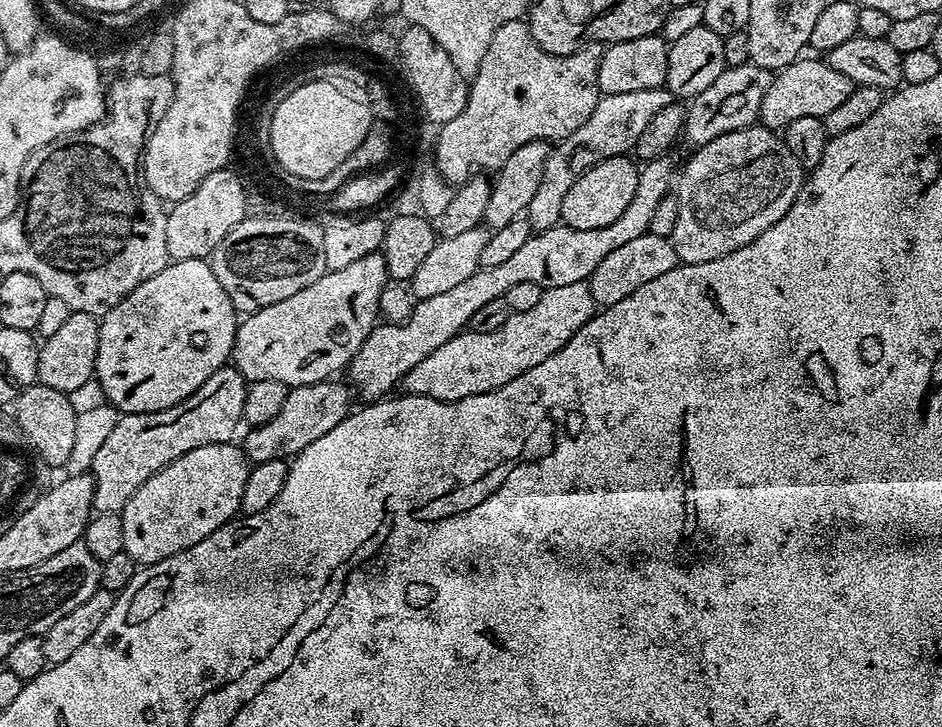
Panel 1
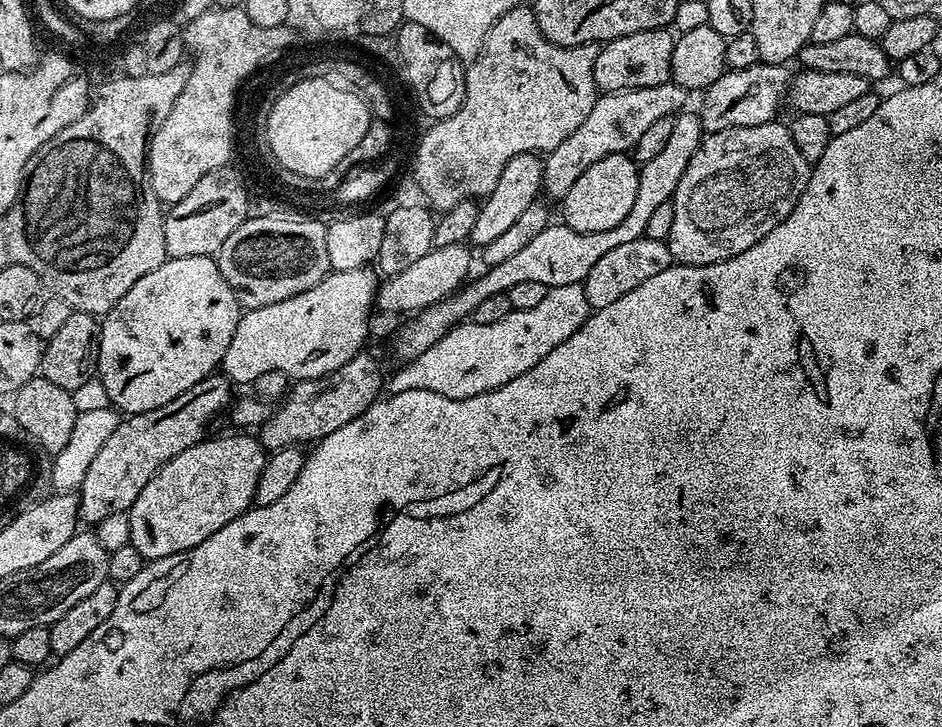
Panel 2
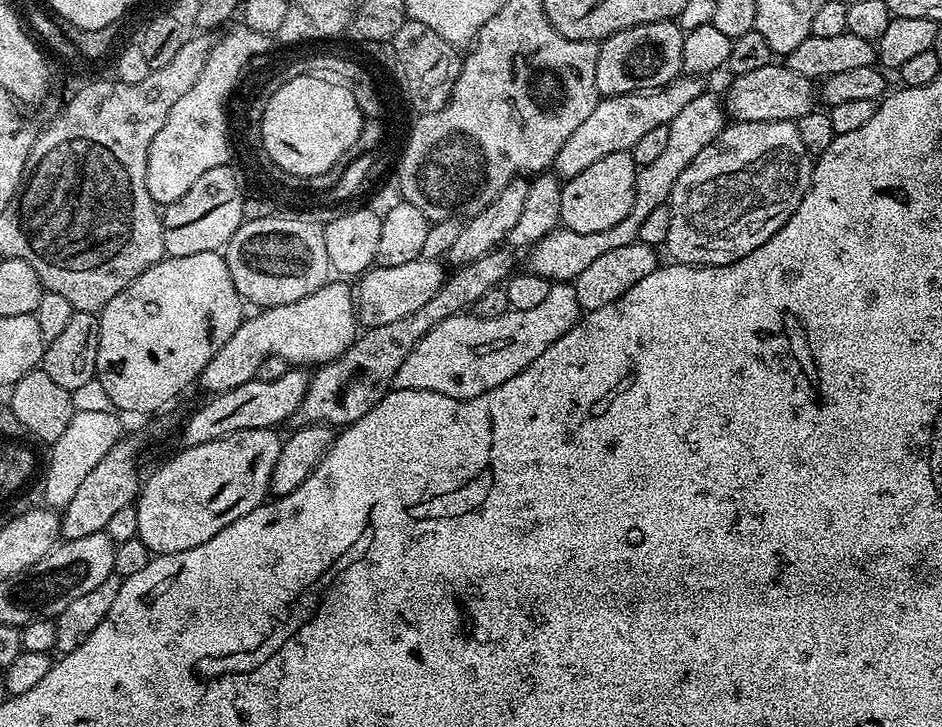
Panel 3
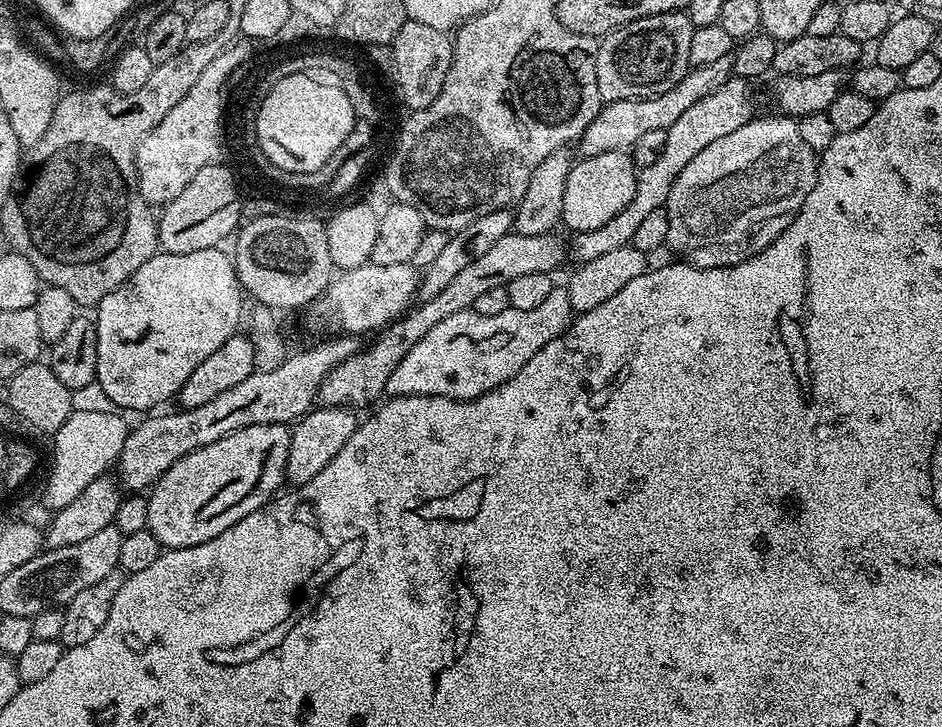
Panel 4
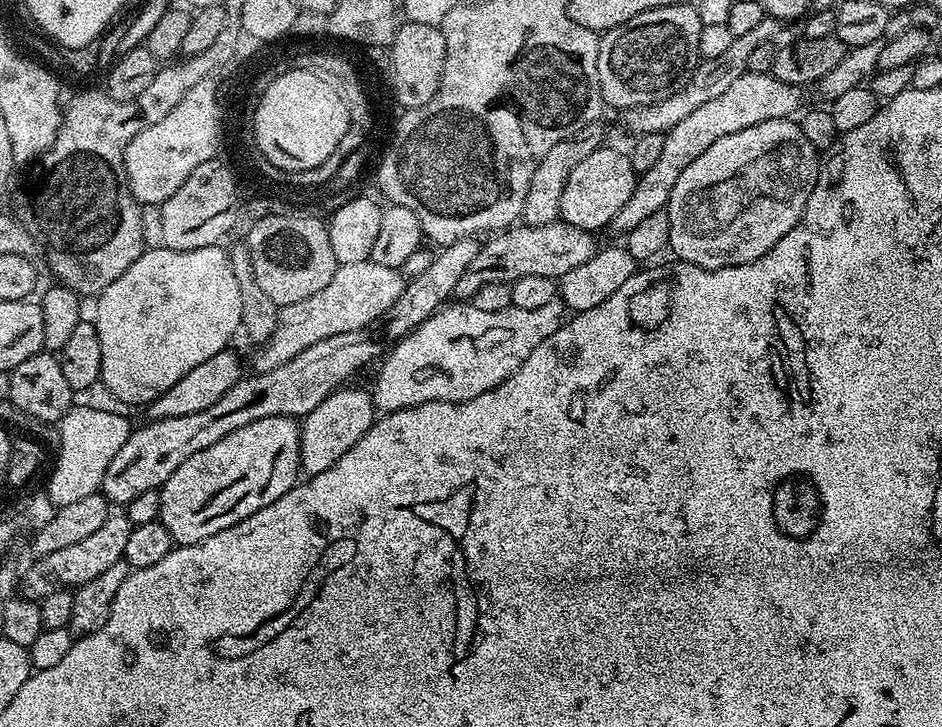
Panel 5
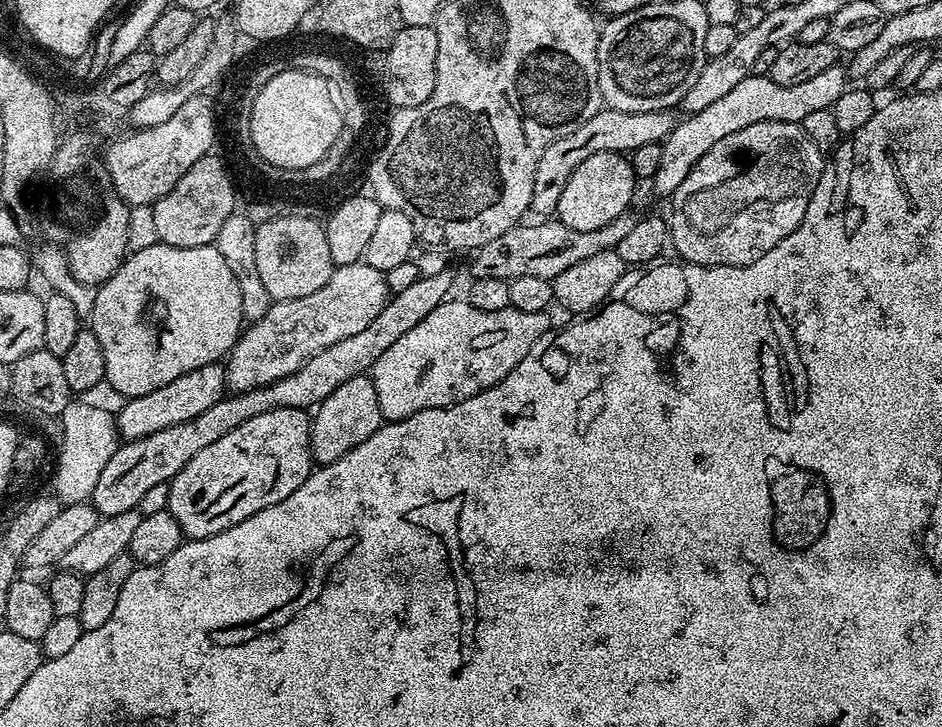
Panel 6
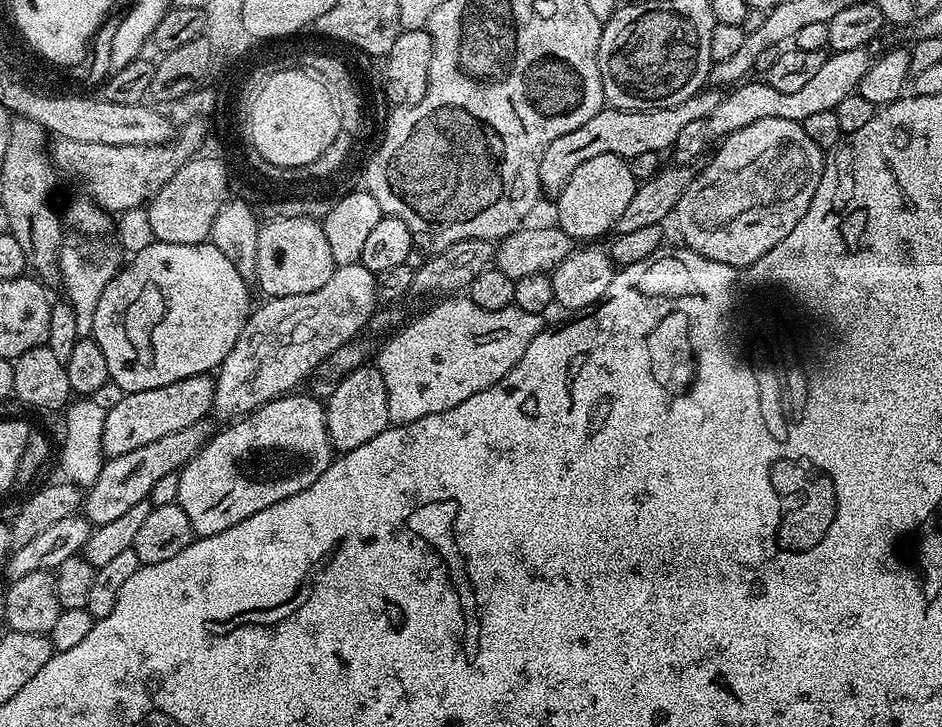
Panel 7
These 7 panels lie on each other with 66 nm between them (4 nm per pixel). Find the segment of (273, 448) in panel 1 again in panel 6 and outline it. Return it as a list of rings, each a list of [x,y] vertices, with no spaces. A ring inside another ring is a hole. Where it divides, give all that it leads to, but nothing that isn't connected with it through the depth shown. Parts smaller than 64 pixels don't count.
[[[629,210],[618,214],[614,222],[598,226],[598,230],[574,230],[558,218],[544,218],[536,222],[540,224],[521,222],[515,228],[506,230],[506,234],[498,234],[498,238],[475,249],[473,256],[476,257],[472,260],[471,275],[510,281],[514,278],[523,278],[527,274],[553,281],[558,274],[562,274],[562,270],[591,258],[593,254],[615,250],[618,242],[622,242],[622,237],[639,222],[640,218],[639,211]]]

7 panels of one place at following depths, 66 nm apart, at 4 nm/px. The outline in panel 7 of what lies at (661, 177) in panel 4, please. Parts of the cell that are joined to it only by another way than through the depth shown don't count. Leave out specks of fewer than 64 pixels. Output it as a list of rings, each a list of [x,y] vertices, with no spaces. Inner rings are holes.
[[[859,48],[853,52],[832,52],[825,55],[822,70],[818,70],[818,74],[810,78],[810,82],[803,84],[802,90],[794,90],[794,94],[782,94],[782,90],[774,90],[774,86],[766,82],[736,84],[729,91],[732,93],[721,98],[718,106],[714,106],[714,110],[710,110],[706,118],[698,118],[698,122],[690,122],[690,126],[682,129],[682,134],[678,134],[676,139],[674,152],[680,156],[696,156],[703,148],[711,149],[729,132],[742,130],[742,126],[750,126],[750,122],[758,122],[762,118],[786,118],[803,122],[821,110],[835,112],[842,98],[853,95],[859,89],[862,74],[866,74],[874,59],[873,53],[870,53],[868,48]]]

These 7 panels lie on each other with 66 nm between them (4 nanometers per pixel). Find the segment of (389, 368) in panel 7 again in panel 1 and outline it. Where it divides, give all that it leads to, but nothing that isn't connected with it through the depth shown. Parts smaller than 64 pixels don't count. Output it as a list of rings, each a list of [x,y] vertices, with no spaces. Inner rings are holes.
[[[570,282],[570,286],[545,288],[542,298],[531,310],[509,314],[506,322],[498,330],[460,332],[450,342],[438,346],[434,354],[429,354],[404,375],[402,388],[413,396],[429,396],[435,400],[461,400],[474,394],[486,394],[514,382],[518,374],[546,362],[550,354],[562,350],[586,322],[596,315],[598,306],[594,294],[585,282]]]

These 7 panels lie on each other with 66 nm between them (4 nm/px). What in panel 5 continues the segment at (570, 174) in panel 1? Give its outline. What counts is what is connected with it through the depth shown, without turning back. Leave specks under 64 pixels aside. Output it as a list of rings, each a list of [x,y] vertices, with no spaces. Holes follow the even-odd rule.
[[[765,18],[762,22],[758,22],[758,26],[754,26],[754,30],[750,30],[741,36],[733,36],[730,46],[721,56],[713,60],[701,59],[695,70],[690,74],[686,86],[682,90],[670,94],[670,98],[662,98],[662,102],[654,102],[646,106],[623,109],[622,116],[624,116],[625,126],[632,131],[632,134],[642,136],[658,134],[659,132],[666,133],[674,126],[678,126],[678,122],[683,122],[693,110],[699,110],[704,103],[722,95],[742,73],[747,72],[750,54],[758,46],[775,41],[776,31],[779,28],[782,28],[781,21]]]

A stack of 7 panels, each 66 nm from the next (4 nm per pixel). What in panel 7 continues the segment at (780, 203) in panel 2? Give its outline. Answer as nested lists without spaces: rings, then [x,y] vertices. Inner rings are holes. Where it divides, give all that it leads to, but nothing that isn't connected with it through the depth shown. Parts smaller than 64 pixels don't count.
[[[762,118],[758,122],[750,122],[750,126],[742,126],[742,130],[729,132],[723,140],[719,141],[718,147],[712,154],[712,161],[692,181],[689,179],[684,185],[684,193],[680,195],[680,201],[676,204],[674,213],[676,228],[680,231],[681,238],[684,239],[681,240],[683,247],[702,254],[702,258],[710,258],[714,262],[722,262],[726,266],[735,268],[749,268],[754,262],[758,262],[758,258],[762,258],[762,254],[774,250],[774,246],[778,246],[778,242],[782,242],[782,238],[786,238],[786,234],[790,234],[794,226],[798,226],[802,214],[806,214],[810,206],[810,198],[814,198],[814,190],[818,190],[818,182],[822,178],[826,152],[825,149],[814,146],[810,138],[806,138],[803,123],[786,118]]]

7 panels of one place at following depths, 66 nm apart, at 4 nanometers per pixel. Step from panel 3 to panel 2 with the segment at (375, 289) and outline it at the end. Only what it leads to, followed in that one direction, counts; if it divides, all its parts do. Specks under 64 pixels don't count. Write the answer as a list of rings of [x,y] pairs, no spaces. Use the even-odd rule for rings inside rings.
[[[467,243],[455,244],[454,246],[442,246],[432,248],[418,262],[412,263],[402,274],[394,274],[387,277],[379,285],[376,293],[375,307],[384,312],[408,312],[404,314],[415,314],[440,300],[451,296],[469,279],[468,271],[472,268],[473,249]]]

